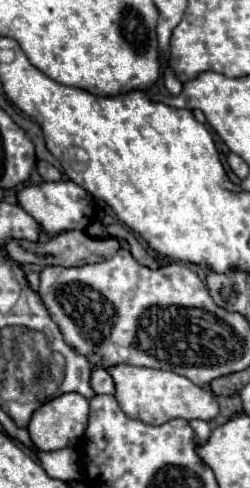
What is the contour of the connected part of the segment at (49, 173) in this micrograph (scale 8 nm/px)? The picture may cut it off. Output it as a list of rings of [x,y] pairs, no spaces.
[[[38,160],[36,162],[36,170],[38,174],[42,176],[42,180],[46,182],[54,182],[54,180],[60,180],[60,172],[50,164],[50,162],[44,162],[44,160]]]

